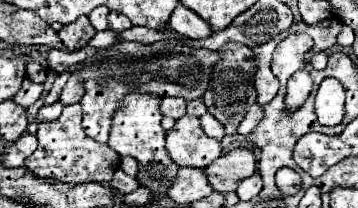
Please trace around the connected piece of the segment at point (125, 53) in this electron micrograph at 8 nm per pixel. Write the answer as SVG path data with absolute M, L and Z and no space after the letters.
M170 24L158 28L160 32L172 34L170 38L158 40L154 44L140 44L140 42L118 42L108 48L92 48L90 44L82 46L80 50L52 50L46 58L50 70L56 72L70 72L70 66L78 64L78 78L84 84L84 96L80 100L84 120L84 132L98 140L108 142L108 132L112 126L112 116L120 106L120 98L132 92L140 94L154 94L154 96L180 96L184 100L202 98L210 74L216 62L222 58L218 50L204 50L196 46L188 46L186 40L176 38Z

